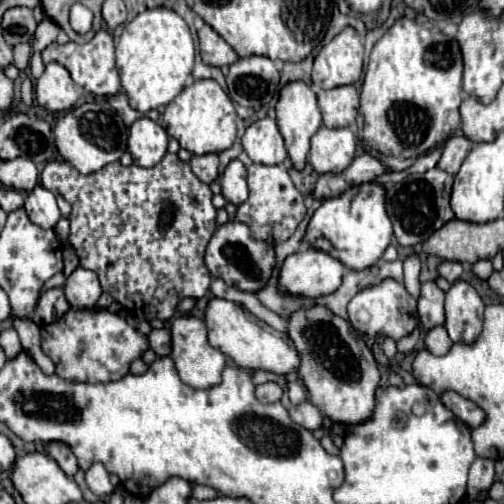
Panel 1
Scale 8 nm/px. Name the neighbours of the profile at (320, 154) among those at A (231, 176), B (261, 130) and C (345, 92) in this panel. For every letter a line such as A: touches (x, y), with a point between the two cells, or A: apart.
A: apart
B: apart
C: touches (338, 127)

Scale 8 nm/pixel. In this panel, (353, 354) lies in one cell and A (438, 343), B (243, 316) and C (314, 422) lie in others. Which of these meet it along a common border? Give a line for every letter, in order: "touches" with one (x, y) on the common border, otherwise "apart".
A: apart
B: touches (295, 350)
C: touches (317, 407)

